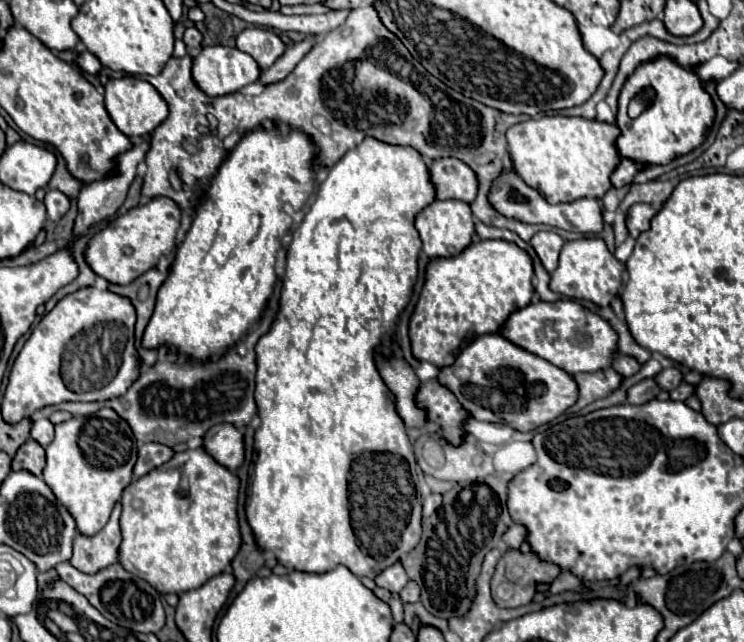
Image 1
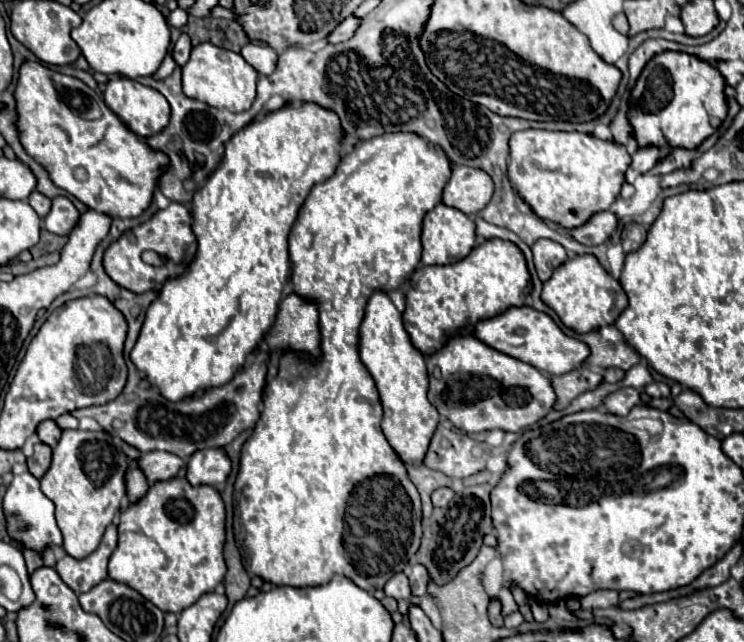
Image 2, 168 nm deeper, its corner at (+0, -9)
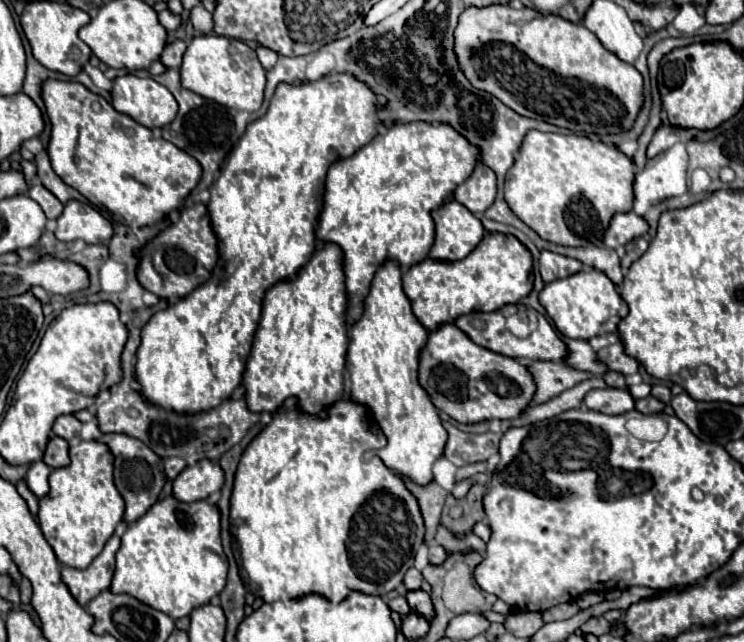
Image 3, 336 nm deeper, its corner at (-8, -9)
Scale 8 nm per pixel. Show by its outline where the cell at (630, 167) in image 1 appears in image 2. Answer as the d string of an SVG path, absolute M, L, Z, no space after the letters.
M647 145L647 147L641 147L631 159L631 165L627 169L627 183L633 183L637 175L641 173L647 173L659 159L663 157L663 149L655 147L655 145Z

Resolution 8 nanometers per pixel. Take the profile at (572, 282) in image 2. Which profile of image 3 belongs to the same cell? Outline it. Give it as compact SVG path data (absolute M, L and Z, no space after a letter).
M583 269L565 279L547 283L539 293L539 301L555 321L555 327L571 339L591 339L617 331L617 323L627 315L627 303L617 293L613 281L597 269Z

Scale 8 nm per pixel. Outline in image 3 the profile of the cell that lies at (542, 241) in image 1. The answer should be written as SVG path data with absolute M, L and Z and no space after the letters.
M541 251L541 259L539 259L539 269L541 269L541 277L545 283L551 283L555 279L563 279L569 277L577 271L583 269L583 263L579 259L573 257L565 257L553 251Z

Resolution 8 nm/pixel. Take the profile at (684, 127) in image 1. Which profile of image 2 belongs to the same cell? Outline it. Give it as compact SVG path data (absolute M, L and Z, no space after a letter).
M663 51L655 55L643 69L631 91L629 121L633 135L641 147L685 147L695 149L719 127L727 115L725 79L717 67L689 53Z

